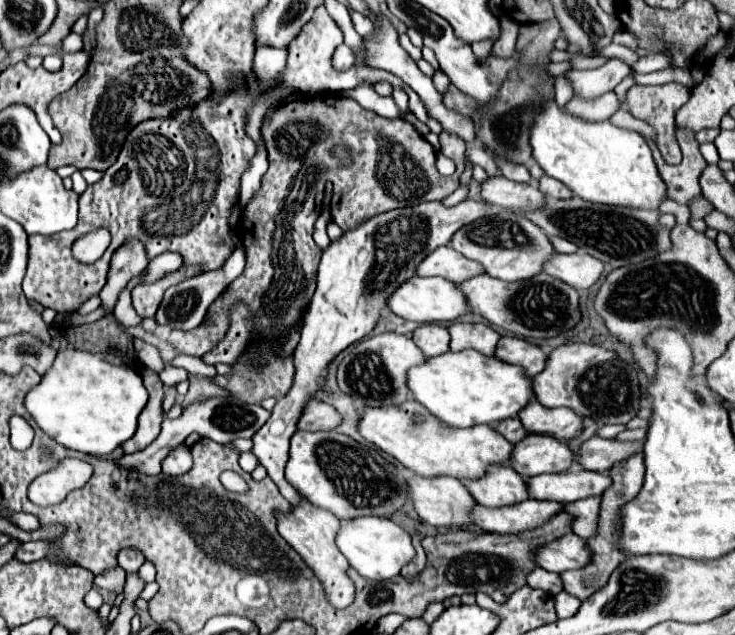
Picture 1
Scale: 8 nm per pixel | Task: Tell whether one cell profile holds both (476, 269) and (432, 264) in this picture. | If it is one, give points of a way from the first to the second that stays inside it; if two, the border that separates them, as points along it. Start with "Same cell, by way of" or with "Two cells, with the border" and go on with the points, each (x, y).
Same cell, by way of (439, 258)

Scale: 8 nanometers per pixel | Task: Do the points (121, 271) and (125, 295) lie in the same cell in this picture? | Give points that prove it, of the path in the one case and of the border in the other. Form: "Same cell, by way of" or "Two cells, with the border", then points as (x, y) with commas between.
Two cells, with the border (113, 312), (120, 290), (123, 290), (135, 275), (146, 270)

